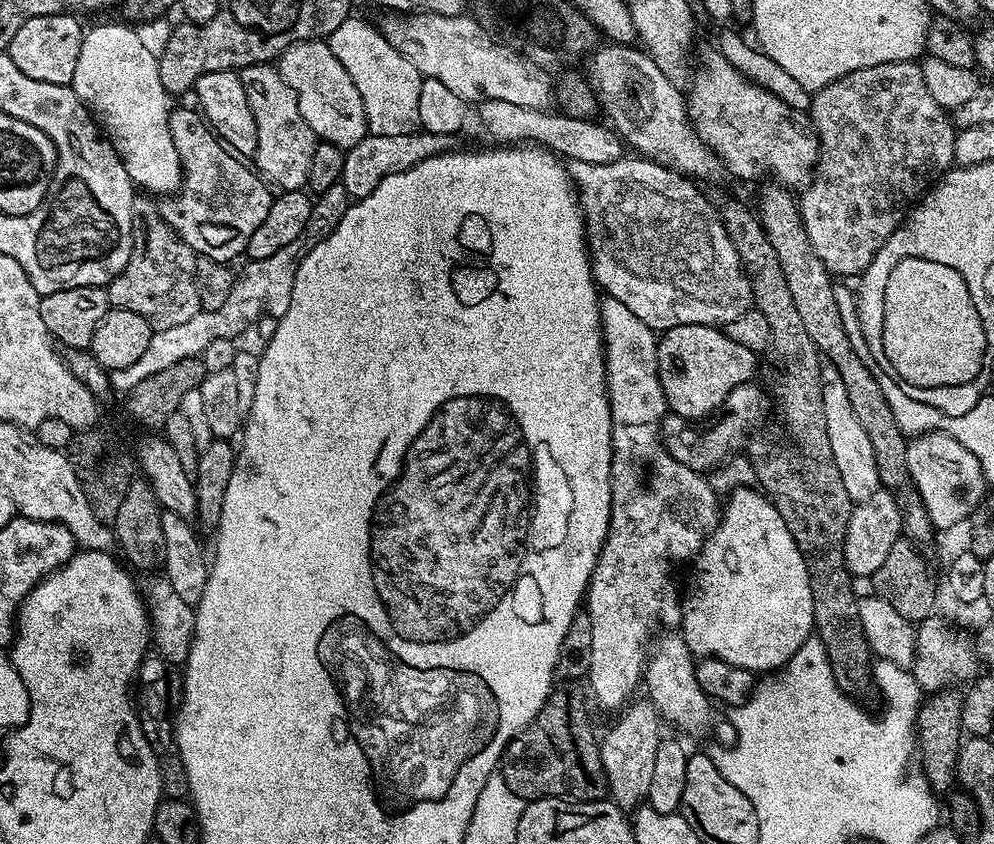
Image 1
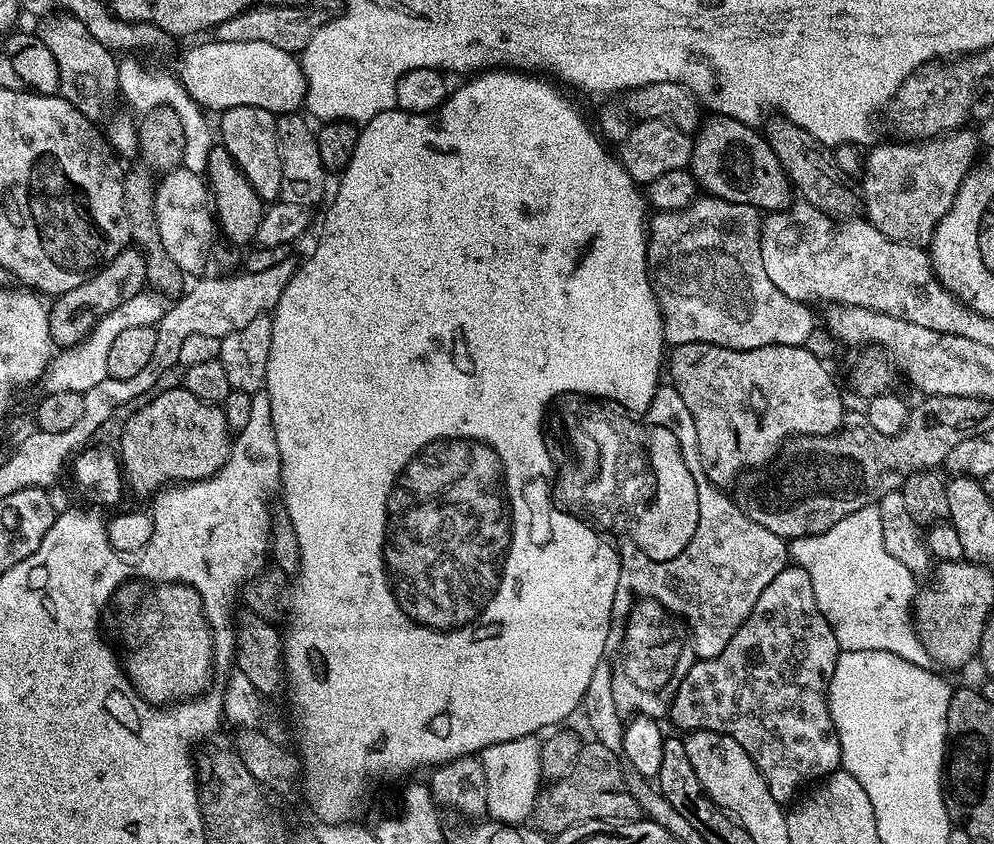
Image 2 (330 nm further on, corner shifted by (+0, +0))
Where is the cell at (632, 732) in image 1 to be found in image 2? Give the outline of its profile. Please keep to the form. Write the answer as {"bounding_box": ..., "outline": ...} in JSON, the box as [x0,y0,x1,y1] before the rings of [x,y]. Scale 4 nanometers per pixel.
{"bounding_box":[612,599,698,718],"outline":[[[641,599],[629,612],[623,628],[620,661],[615,661],[612,673],[616,707],[624,714],[660,718],[671,709],[682,678],[686,678],[690,666],[698,659],[692,648],[692,637],[684,621],[657,600]]]}

